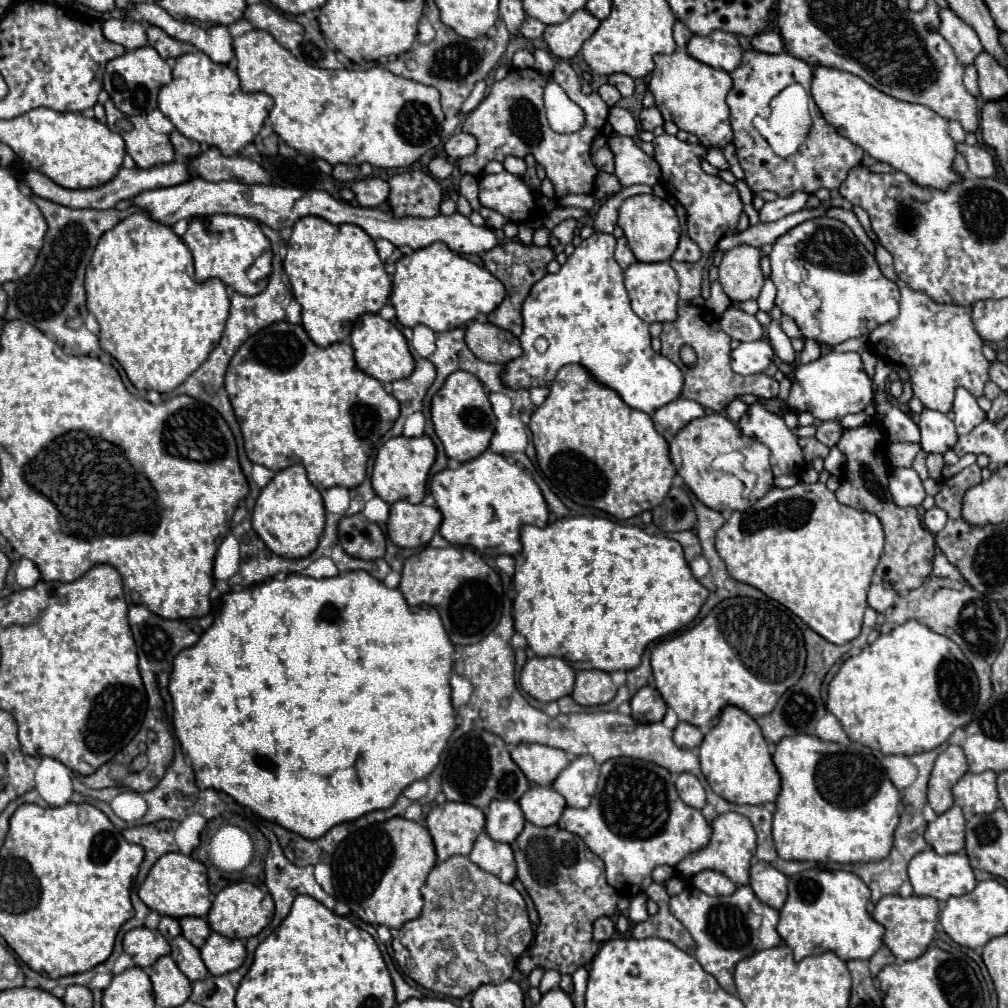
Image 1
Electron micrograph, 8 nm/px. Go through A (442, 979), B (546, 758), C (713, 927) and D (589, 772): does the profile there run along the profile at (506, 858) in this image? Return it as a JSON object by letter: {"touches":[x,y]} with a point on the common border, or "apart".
{"A":{"touches":[487,871]},"B":"apart","C":"apart","D":"apart"}

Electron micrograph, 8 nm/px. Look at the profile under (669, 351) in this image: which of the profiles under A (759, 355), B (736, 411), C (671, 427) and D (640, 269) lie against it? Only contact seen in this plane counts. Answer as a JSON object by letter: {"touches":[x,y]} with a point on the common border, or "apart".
{"A":{"touches":[739,373]},"B":{"touches":[728,404]},"C":{"touches":[694,401]},"D":{"touches":[676,318]}}

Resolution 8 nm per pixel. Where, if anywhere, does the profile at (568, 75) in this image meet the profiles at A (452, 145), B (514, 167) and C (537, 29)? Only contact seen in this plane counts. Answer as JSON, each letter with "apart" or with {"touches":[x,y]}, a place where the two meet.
{"A":{"touches":[476,146]},"B":{"touches":[512,155]},"C":"apart"}

